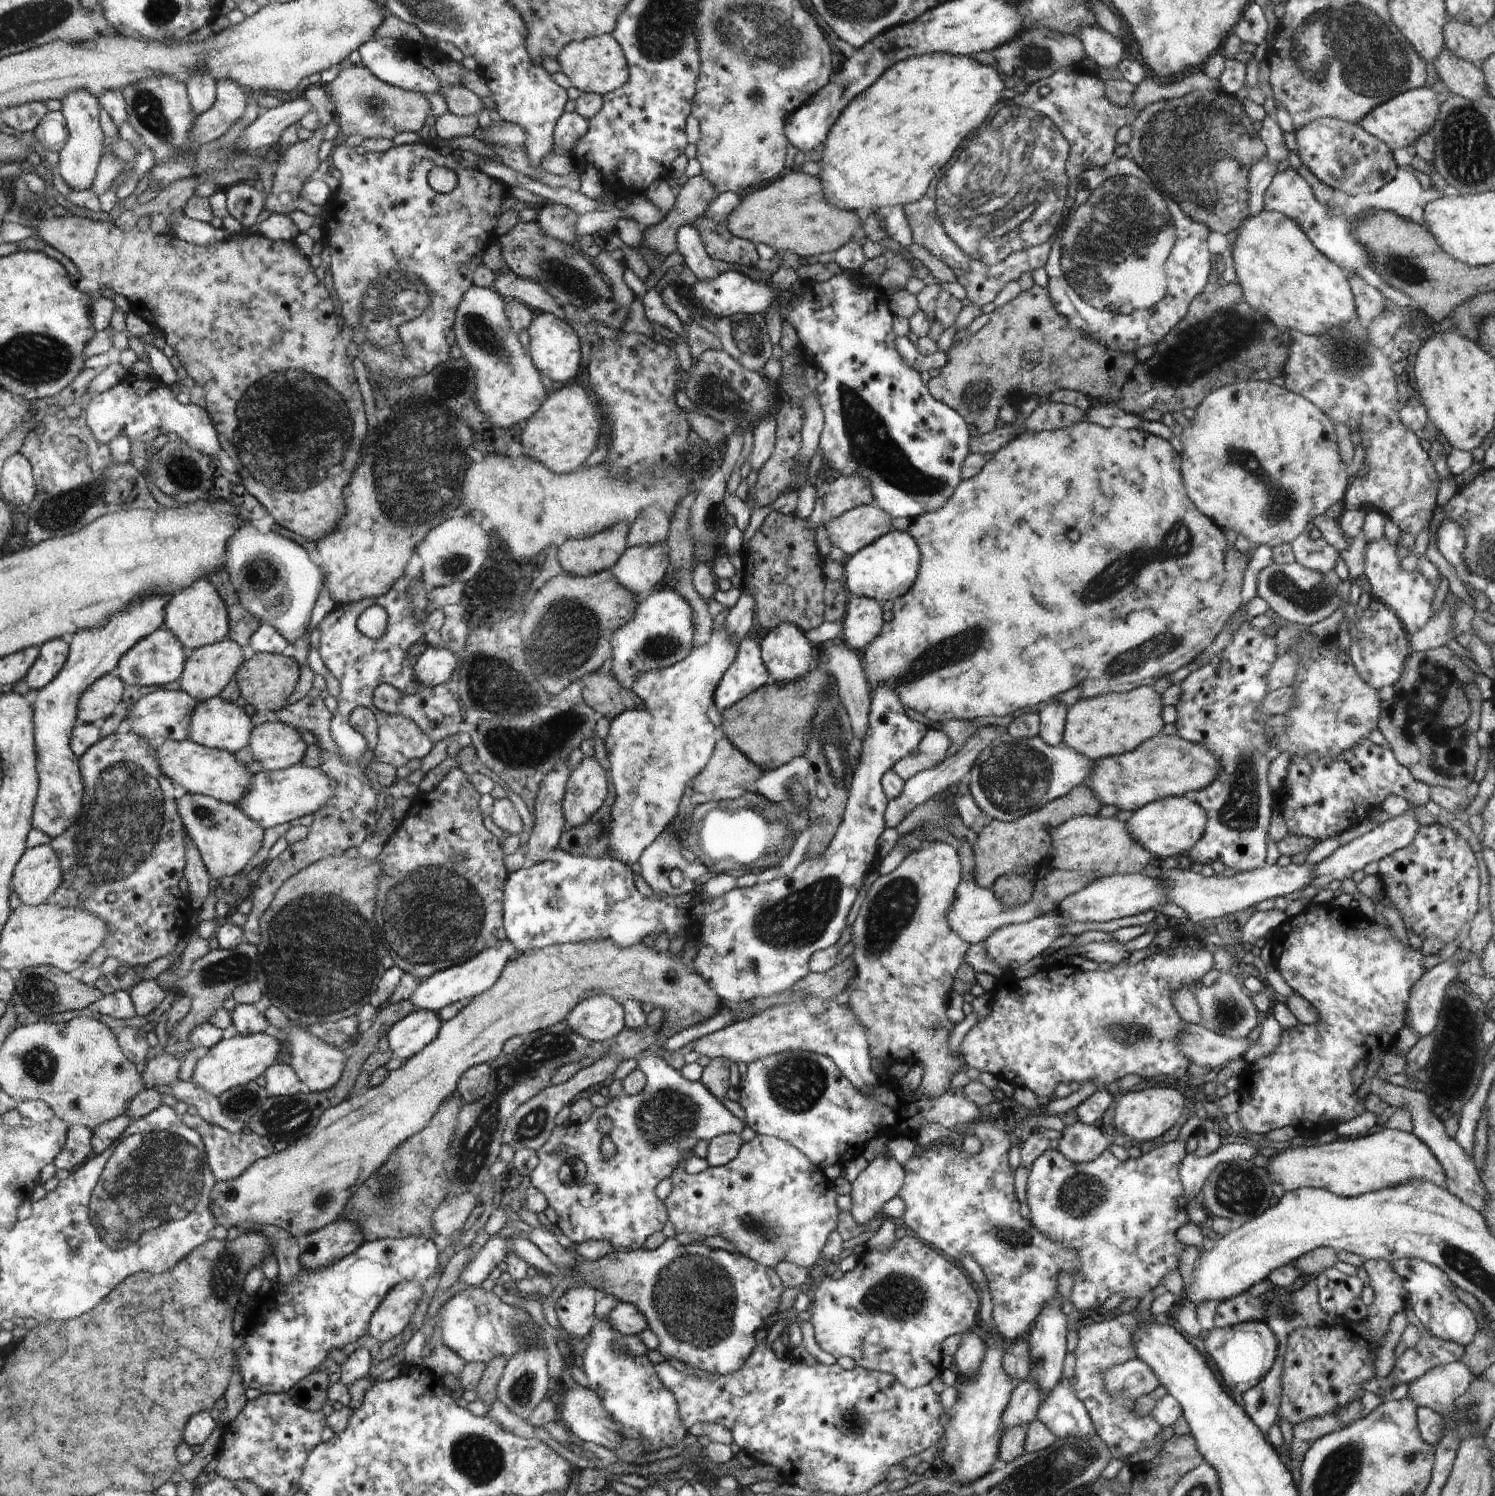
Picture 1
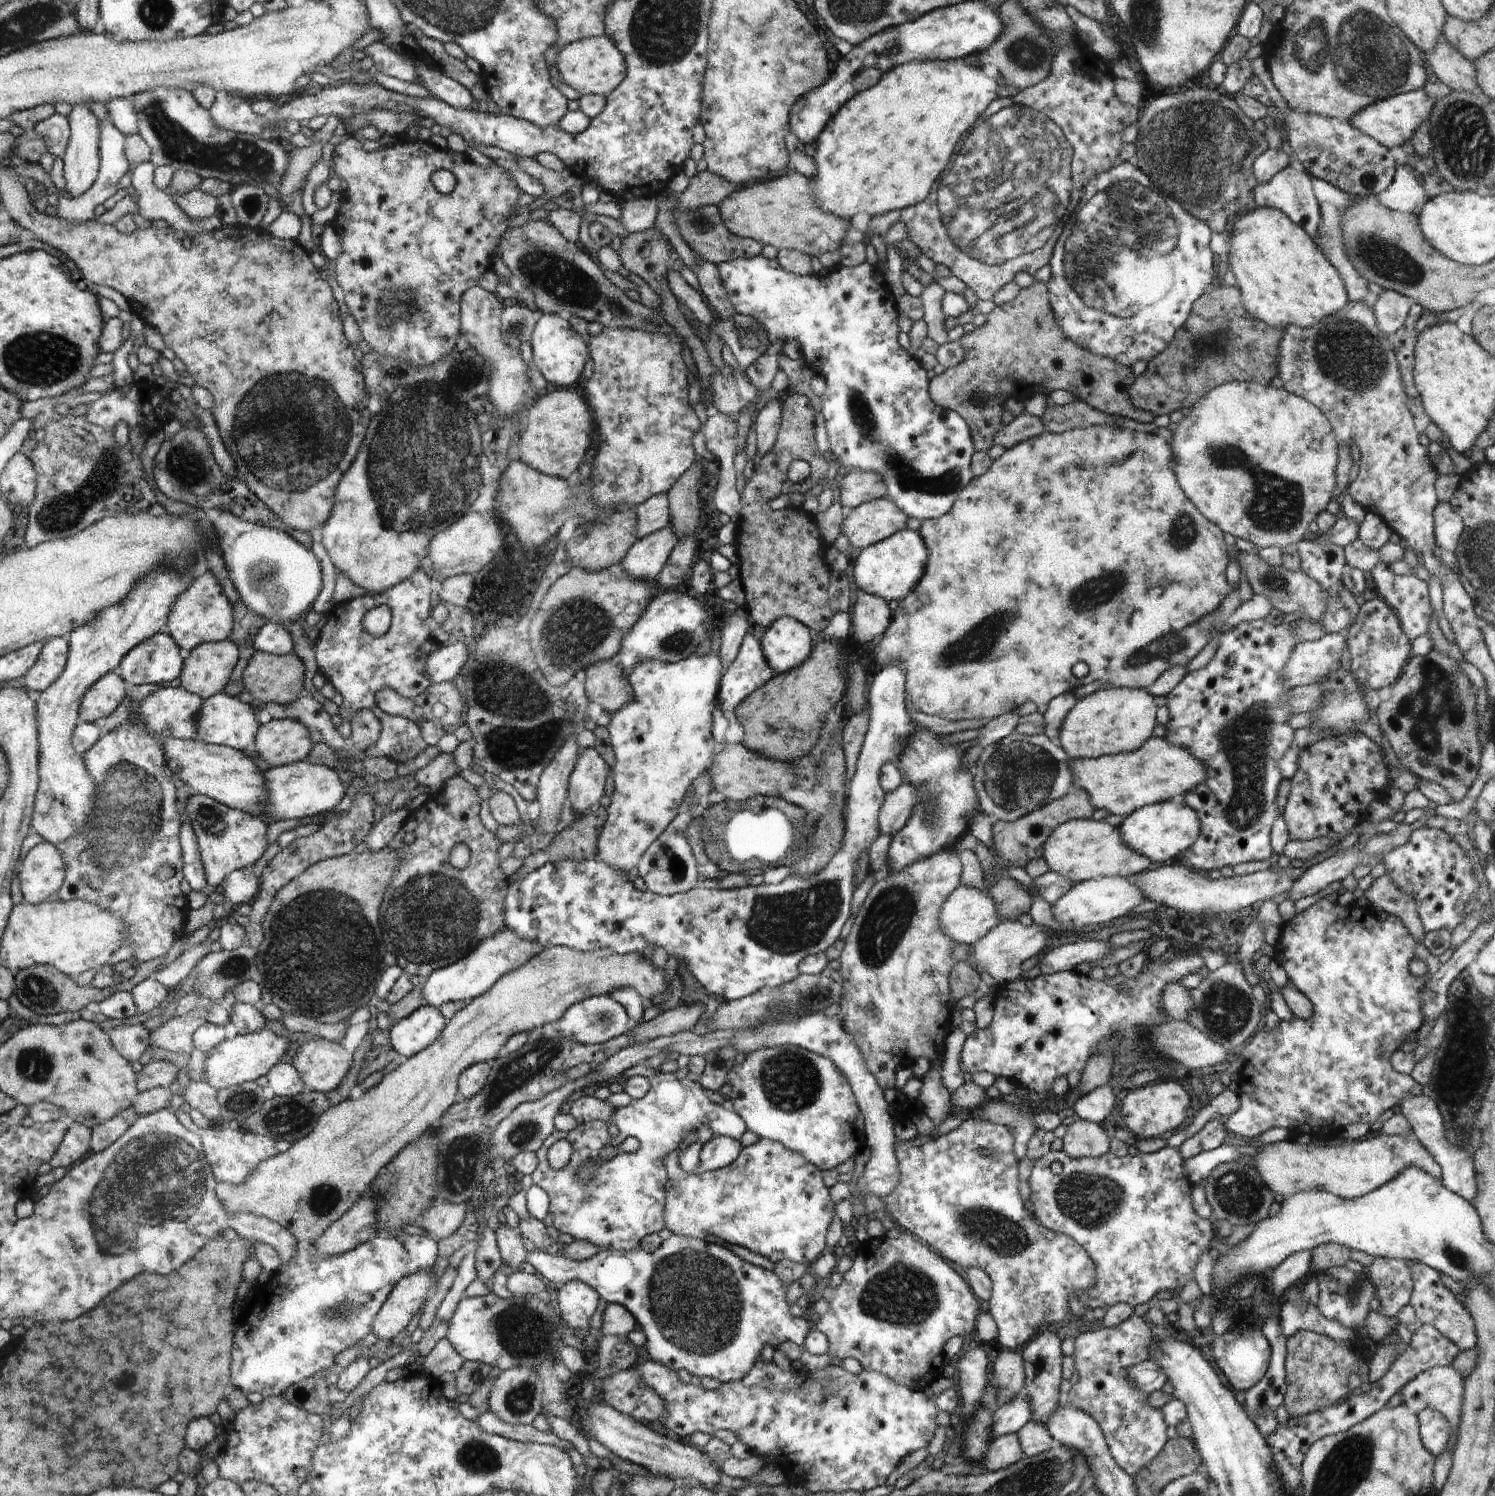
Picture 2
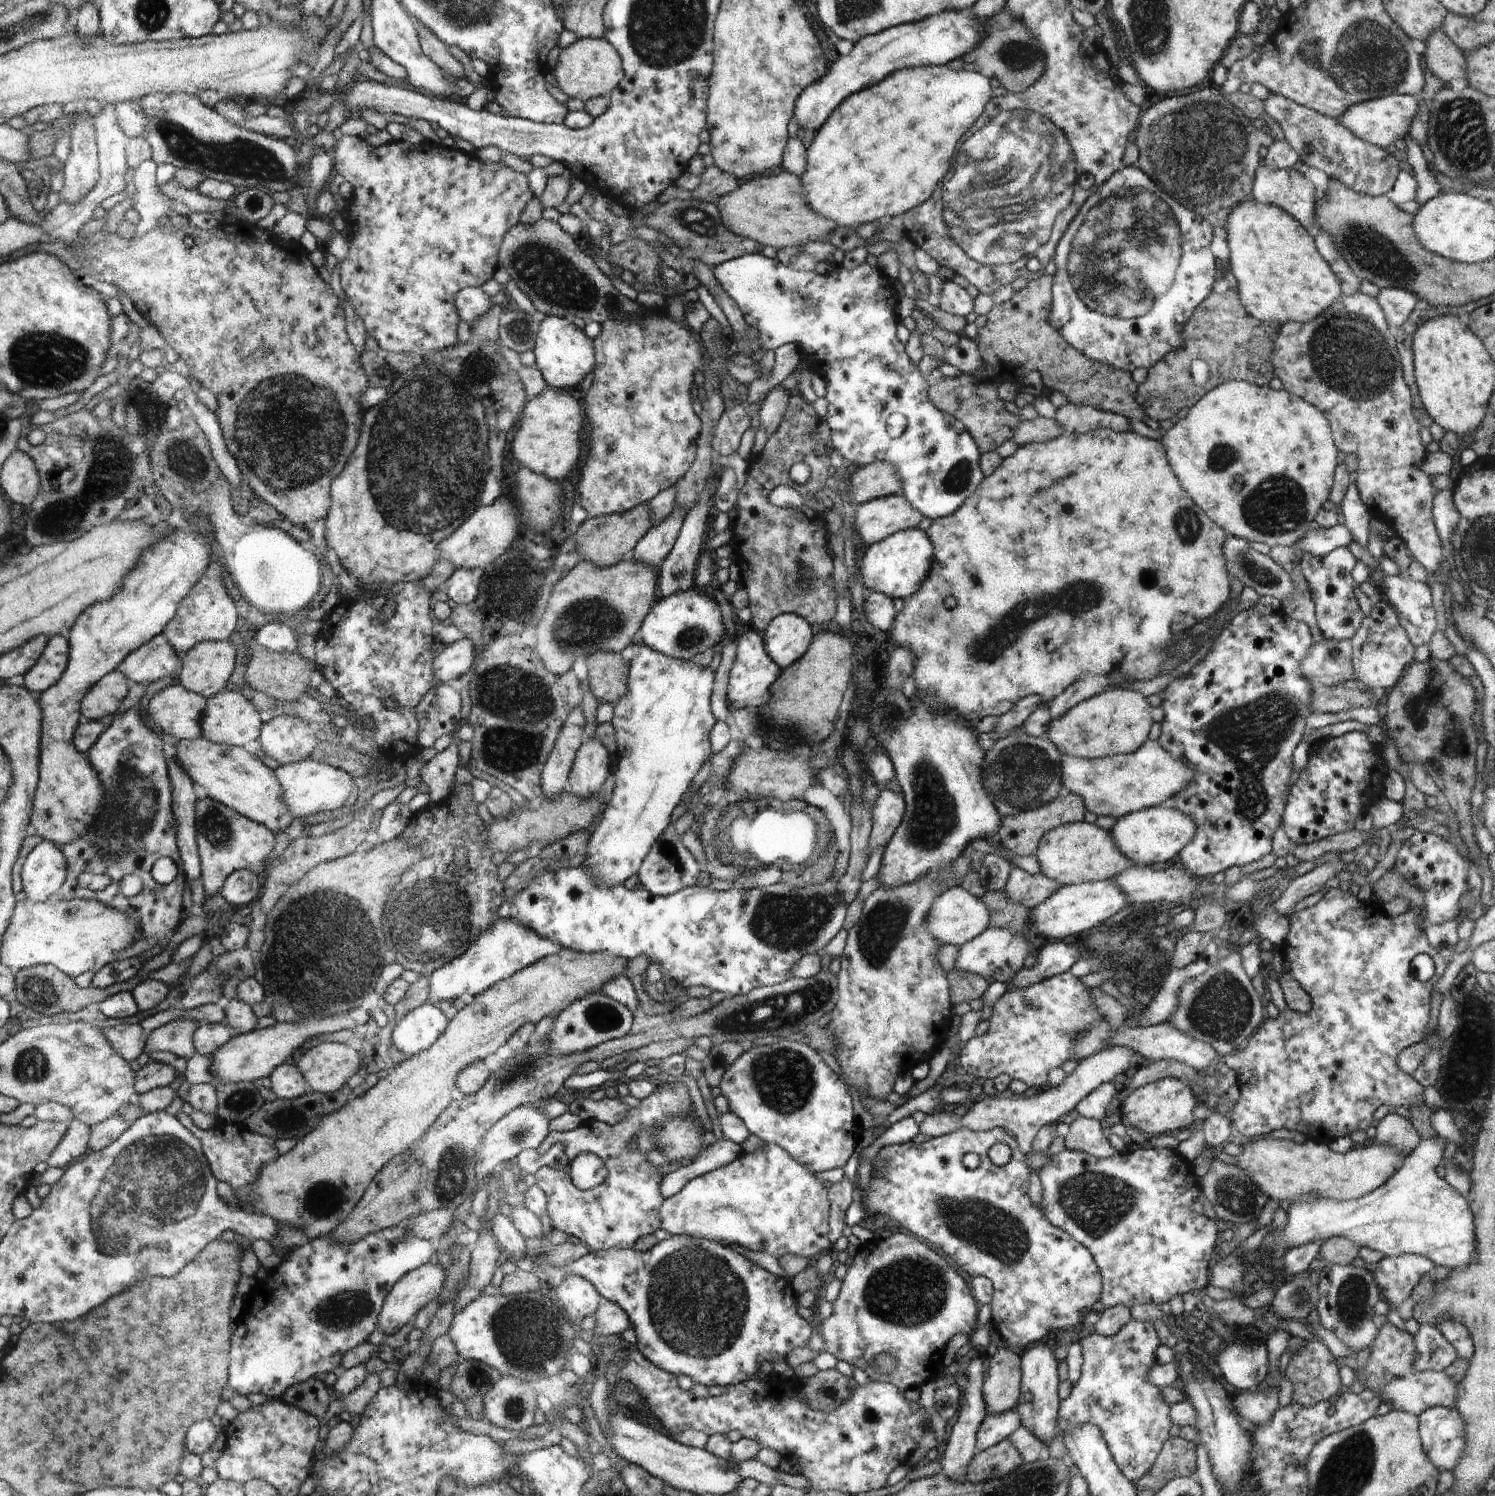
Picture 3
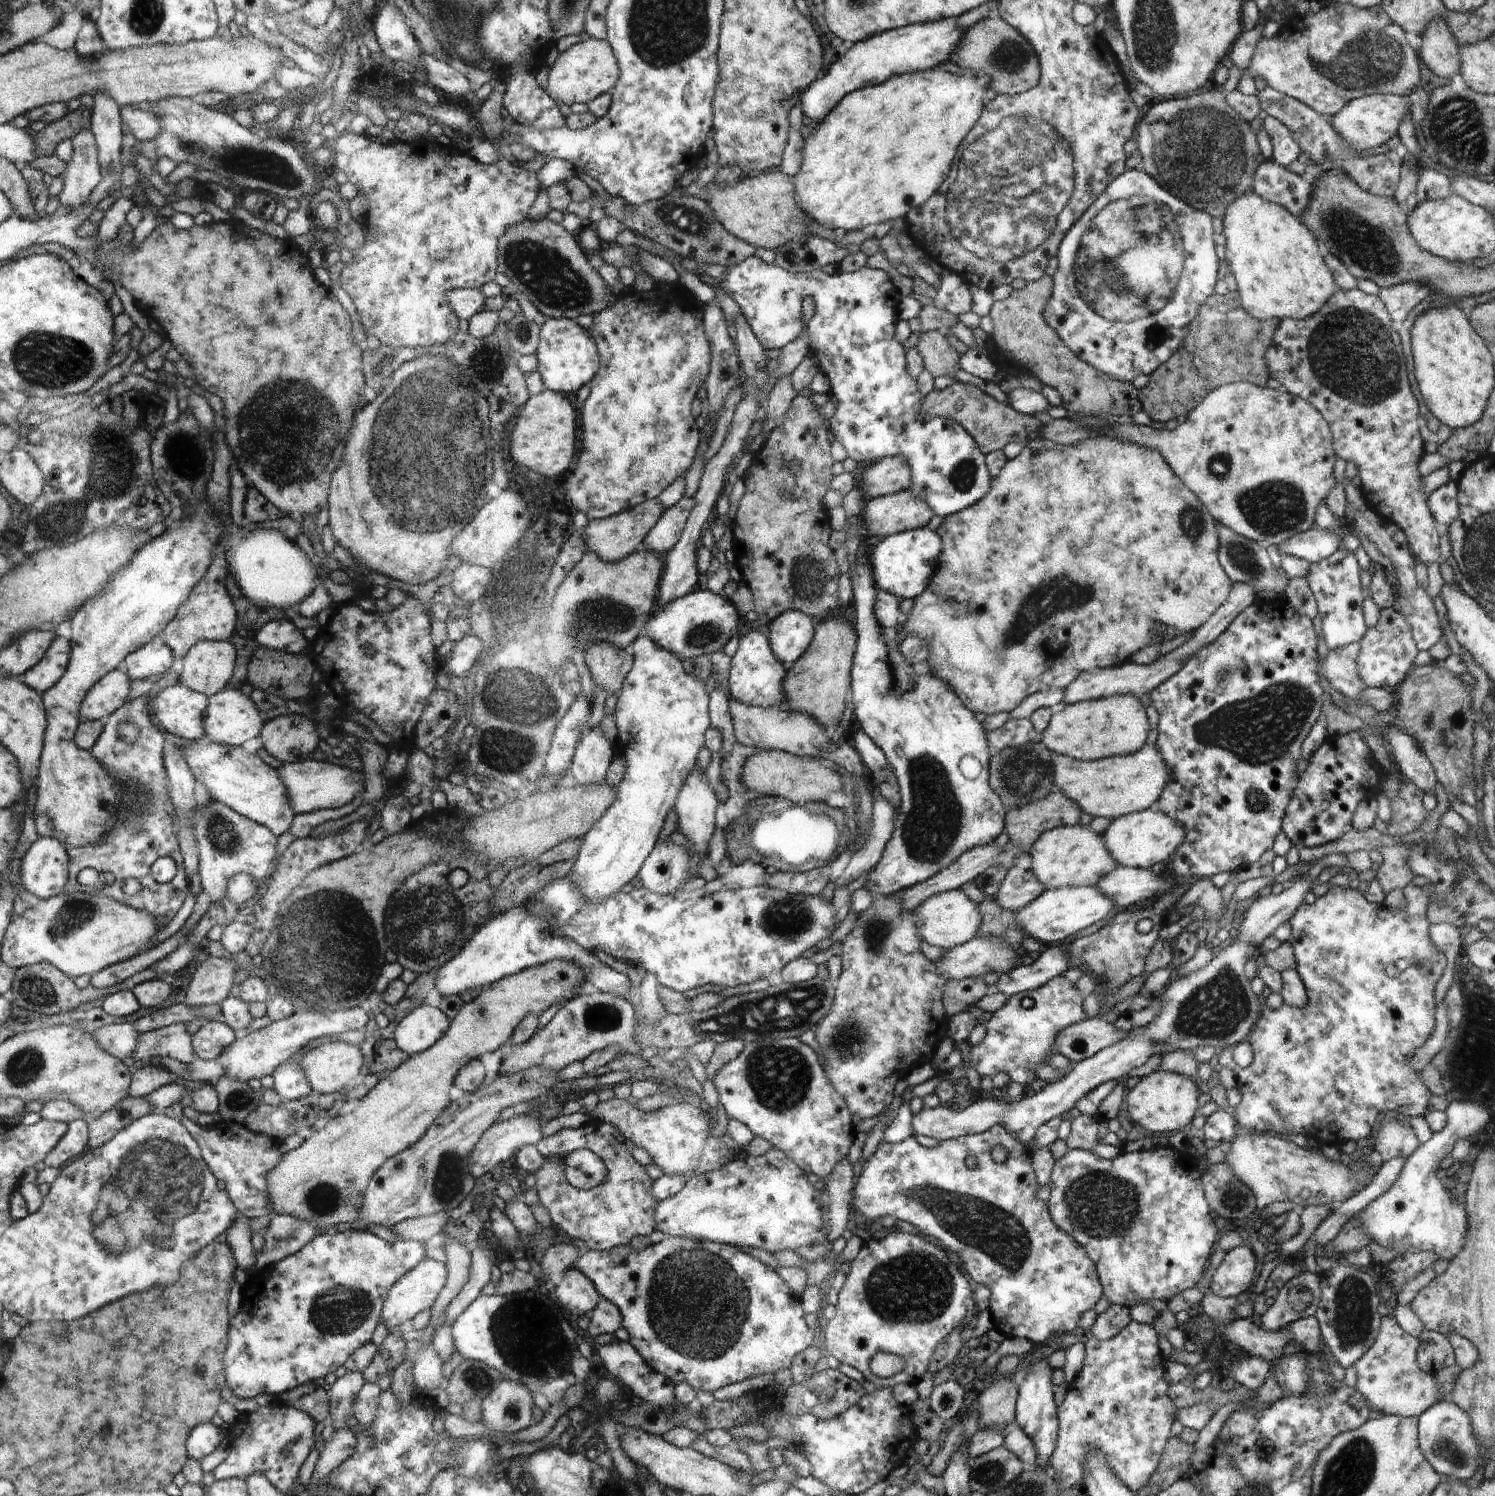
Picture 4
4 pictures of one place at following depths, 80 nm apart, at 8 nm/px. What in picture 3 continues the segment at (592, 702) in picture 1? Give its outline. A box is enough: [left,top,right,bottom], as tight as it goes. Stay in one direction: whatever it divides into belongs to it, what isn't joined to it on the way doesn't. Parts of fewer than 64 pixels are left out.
[586,652,630,706]

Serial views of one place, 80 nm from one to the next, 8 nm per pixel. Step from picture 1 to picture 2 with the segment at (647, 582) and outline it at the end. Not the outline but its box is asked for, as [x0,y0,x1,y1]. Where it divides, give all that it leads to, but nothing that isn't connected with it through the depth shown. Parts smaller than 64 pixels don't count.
[620,524,678,583]

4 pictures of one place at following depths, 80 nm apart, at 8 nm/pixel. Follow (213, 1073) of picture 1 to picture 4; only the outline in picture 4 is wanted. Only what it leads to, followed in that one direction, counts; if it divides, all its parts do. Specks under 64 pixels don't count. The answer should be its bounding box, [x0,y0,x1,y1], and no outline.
[219,1007,368,1083]

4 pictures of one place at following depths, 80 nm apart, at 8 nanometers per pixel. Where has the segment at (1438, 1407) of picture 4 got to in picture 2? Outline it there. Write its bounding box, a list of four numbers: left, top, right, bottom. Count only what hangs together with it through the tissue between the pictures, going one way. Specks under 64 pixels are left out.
[1417,1409,1452,1457]

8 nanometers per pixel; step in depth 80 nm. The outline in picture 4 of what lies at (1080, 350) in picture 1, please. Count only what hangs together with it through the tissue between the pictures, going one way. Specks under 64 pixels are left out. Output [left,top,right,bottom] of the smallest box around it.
[923,275,1142,454]

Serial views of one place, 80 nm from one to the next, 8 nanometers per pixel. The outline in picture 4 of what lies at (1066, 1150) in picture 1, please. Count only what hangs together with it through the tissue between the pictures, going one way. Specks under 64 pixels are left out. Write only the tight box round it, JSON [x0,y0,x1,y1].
[1066,1115,1121,1158]

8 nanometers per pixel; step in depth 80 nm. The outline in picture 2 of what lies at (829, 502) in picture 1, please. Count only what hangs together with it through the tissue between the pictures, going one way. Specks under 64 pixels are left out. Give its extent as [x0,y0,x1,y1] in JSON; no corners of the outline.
[838,470,886,509]

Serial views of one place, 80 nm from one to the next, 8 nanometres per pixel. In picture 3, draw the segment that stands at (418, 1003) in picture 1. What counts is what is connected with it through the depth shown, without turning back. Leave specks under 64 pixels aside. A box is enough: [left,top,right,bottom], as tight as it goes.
[429,912,564,1000]

